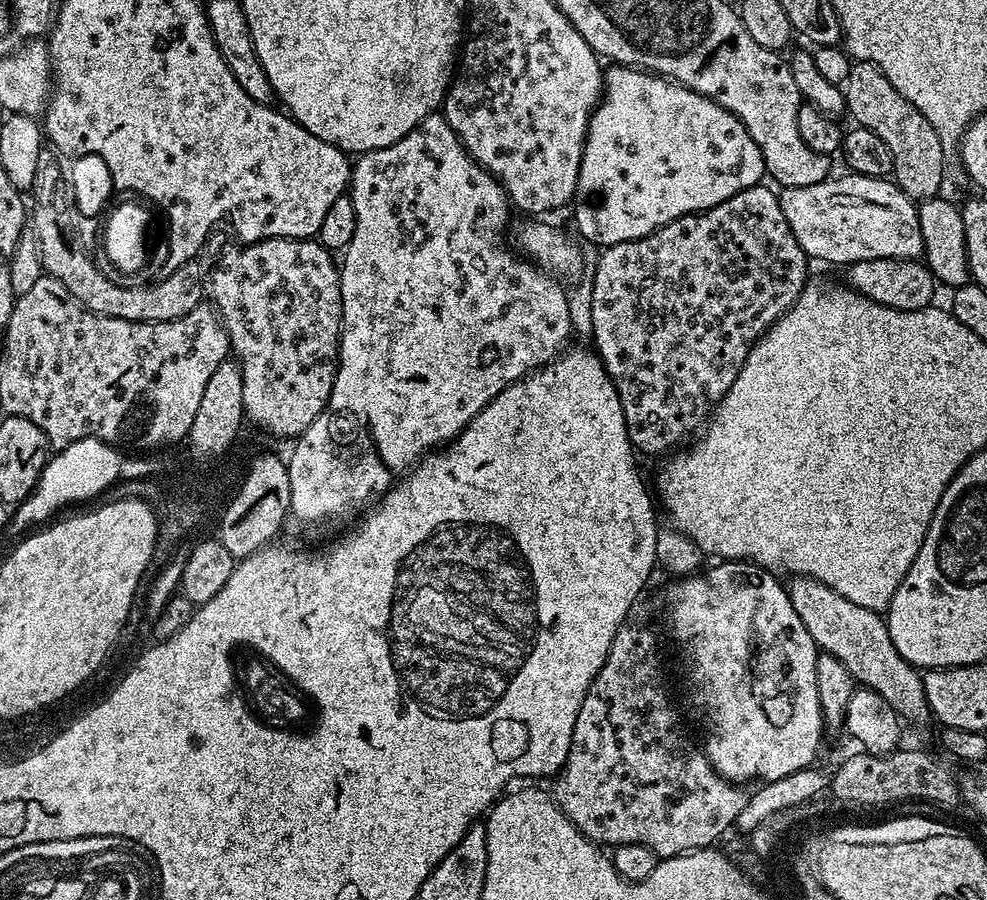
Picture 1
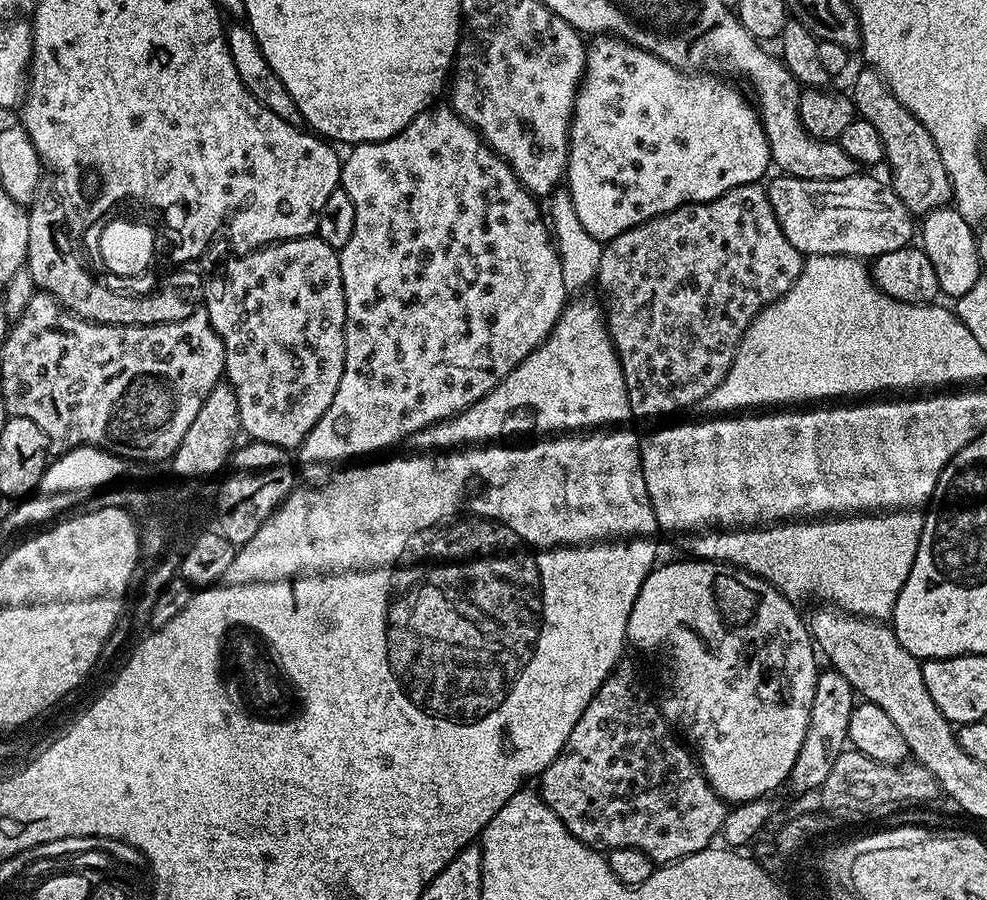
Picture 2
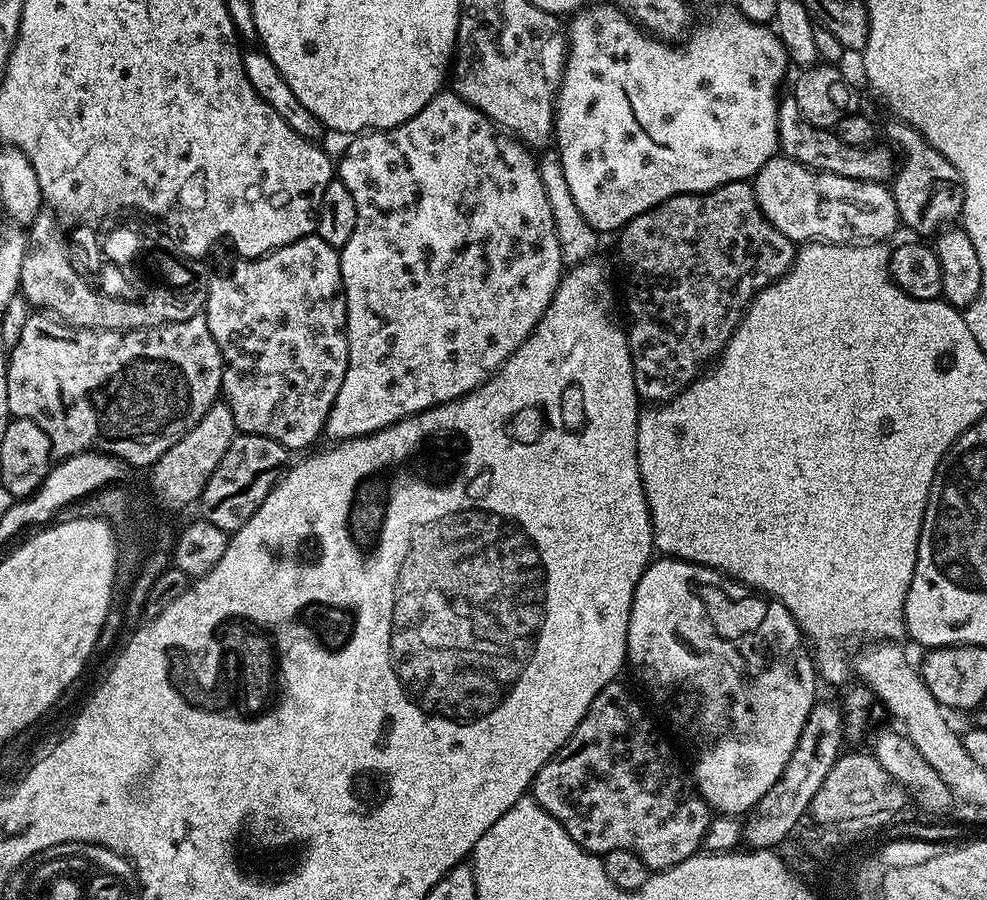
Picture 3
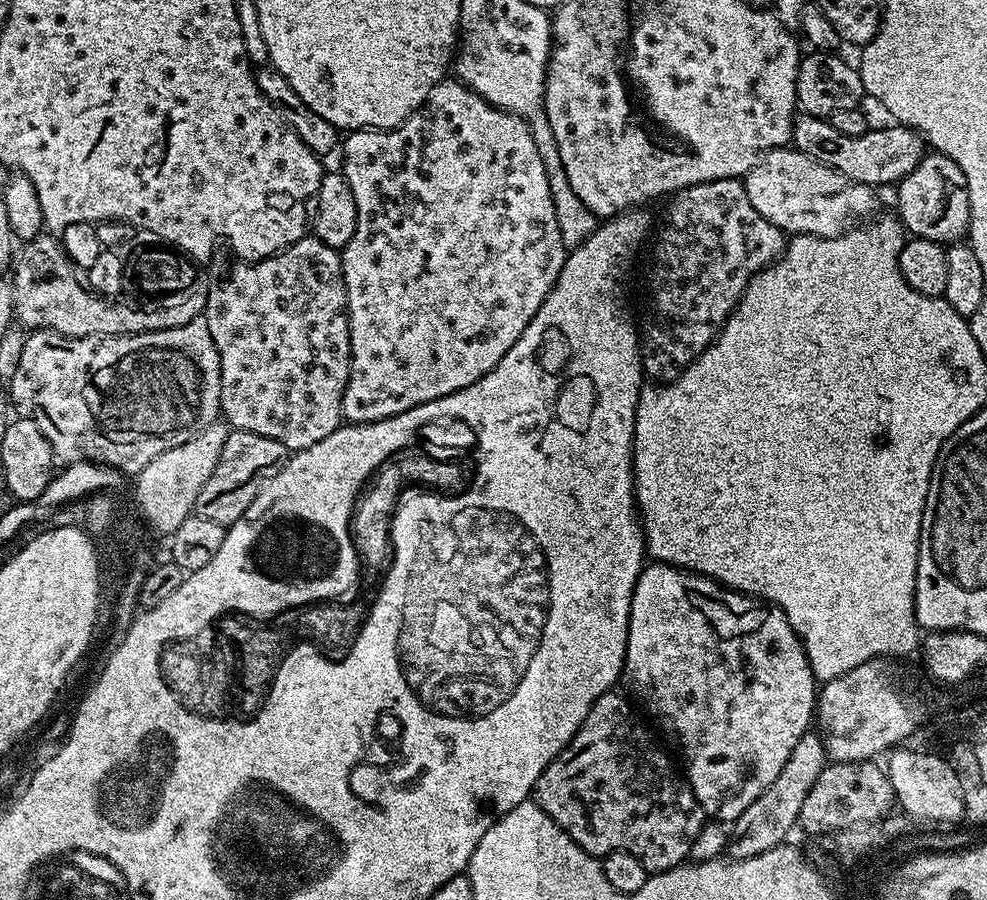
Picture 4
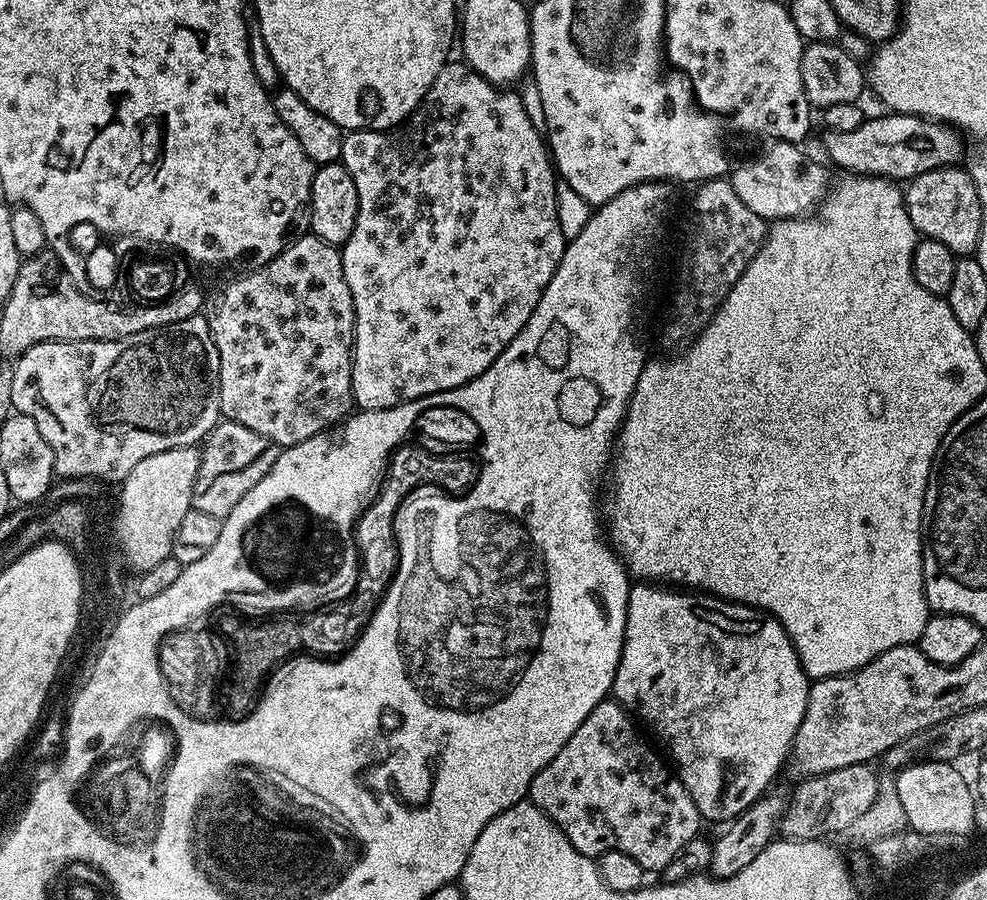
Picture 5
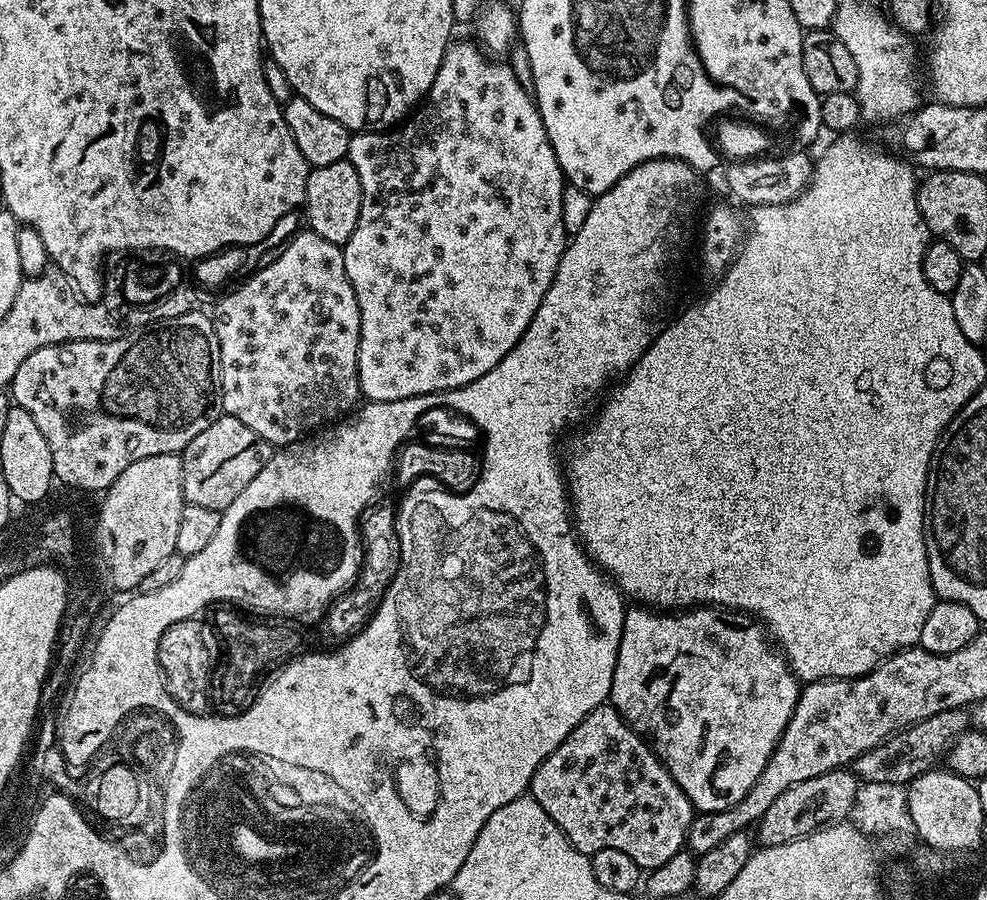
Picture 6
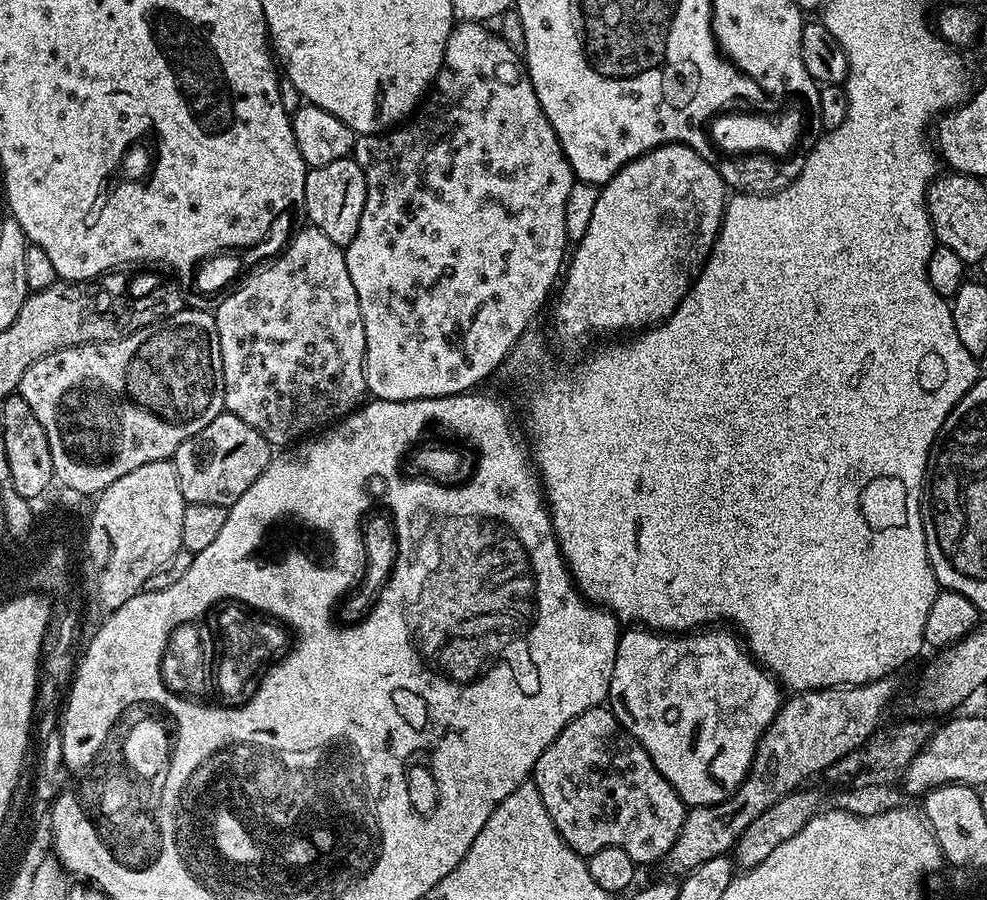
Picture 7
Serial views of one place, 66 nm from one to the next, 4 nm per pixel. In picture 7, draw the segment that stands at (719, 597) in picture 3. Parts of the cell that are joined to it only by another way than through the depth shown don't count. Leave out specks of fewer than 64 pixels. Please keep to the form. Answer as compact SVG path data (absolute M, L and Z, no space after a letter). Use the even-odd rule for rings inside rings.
M632 626L621 631L606 704L617 722L650 754L650 762L674 786L685 805L695 806L721 804L744 781L762 734L778 714L780 692L781 685L756 663L741 637L727 627L665 634Z

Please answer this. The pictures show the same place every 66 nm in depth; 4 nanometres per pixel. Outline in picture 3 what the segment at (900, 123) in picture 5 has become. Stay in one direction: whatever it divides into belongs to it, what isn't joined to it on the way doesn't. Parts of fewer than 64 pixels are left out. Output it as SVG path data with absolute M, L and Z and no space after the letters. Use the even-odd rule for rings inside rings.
M790 94L785 95L780 101L778 130L780 131L779 151L789 160L796 160L799 164L816 169L817 172L829 172L838 174L842 178L854 178L855 180L888 182L893 179L898 167L891 147L855 148L846 146L846 142L842 142L842 138L838 138L835 131L816 128L810 122L806 122L806 118L802 118L802 114L798 110L798 102Z

